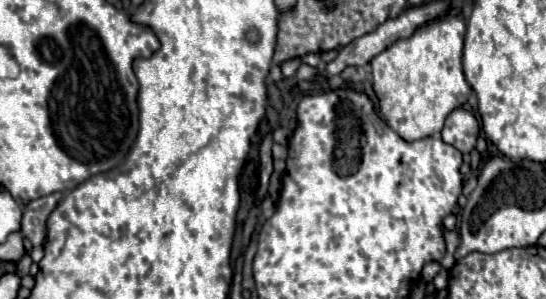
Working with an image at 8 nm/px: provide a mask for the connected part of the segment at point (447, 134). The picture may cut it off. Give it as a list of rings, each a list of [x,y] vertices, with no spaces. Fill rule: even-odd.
[[[463,108],[453,110],[447,120],[445,120],[445,128],[441,132],[443,140],[451,146],[455,146],[461,152],[471,152],[475,148],[477,136],[479,136],[479,122],[477,118]]]

